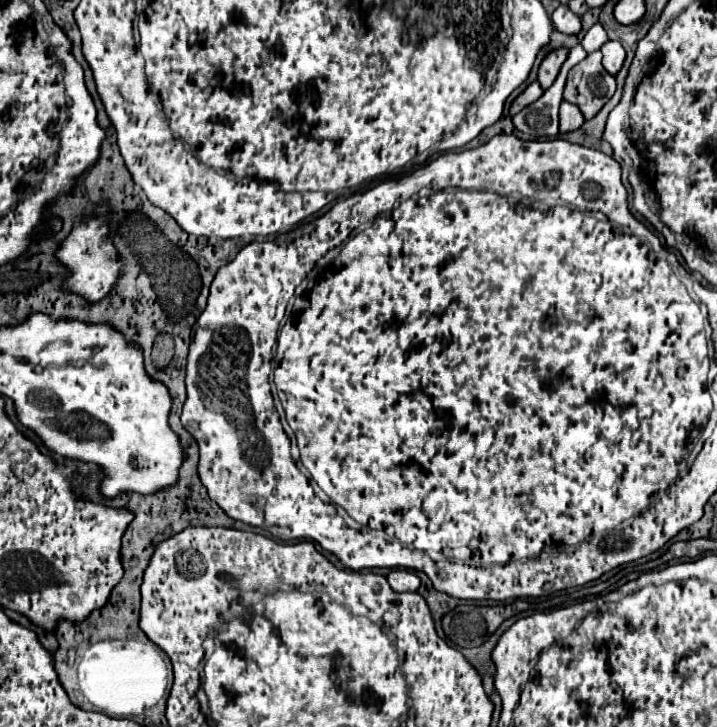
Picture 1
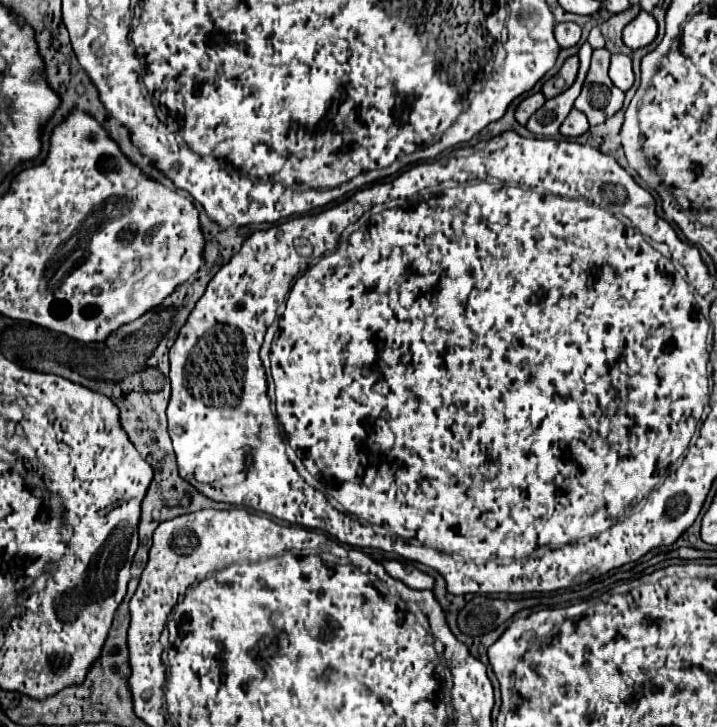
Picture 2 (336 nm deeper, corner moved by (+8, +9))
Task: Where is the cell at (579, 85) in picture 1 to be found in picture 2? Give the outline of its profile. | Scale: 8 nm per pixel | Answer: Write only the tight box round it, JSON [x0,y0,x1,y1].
[575,48,625,126]

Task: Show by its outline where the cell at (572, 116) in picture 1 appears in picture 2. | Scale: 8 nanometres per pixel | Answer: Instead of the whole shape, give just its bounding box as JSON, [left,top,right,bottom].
[561,110,589,138]

